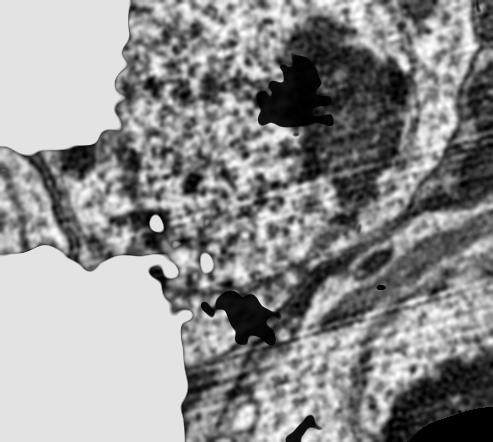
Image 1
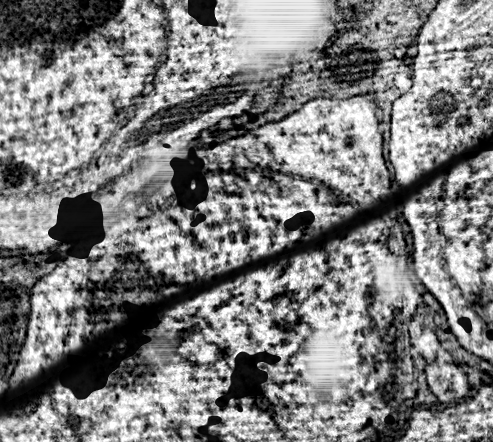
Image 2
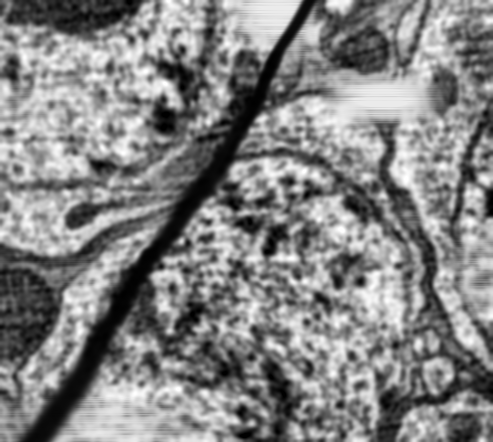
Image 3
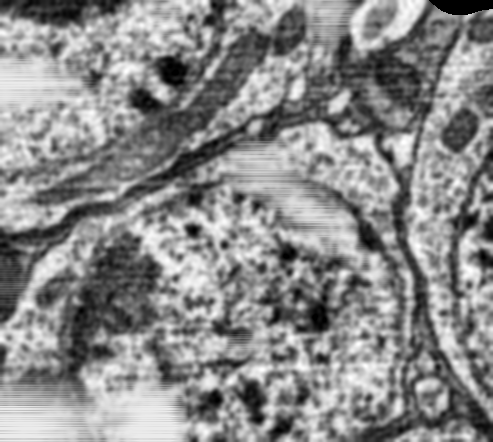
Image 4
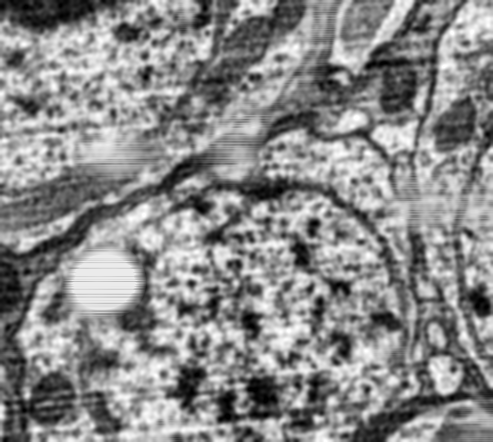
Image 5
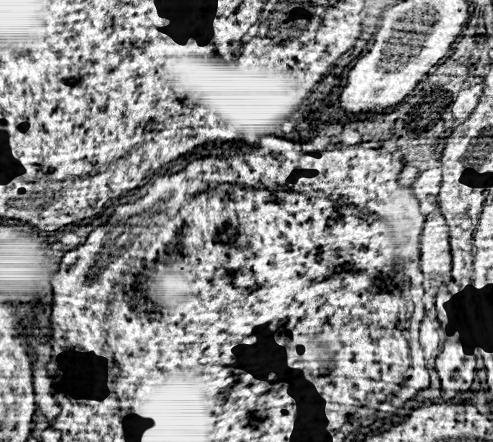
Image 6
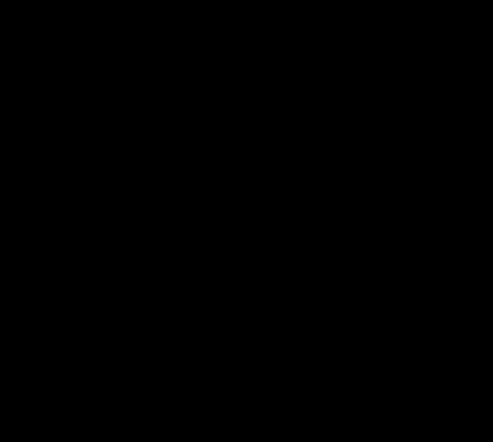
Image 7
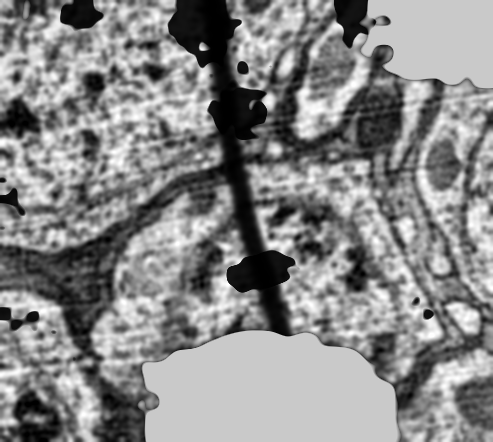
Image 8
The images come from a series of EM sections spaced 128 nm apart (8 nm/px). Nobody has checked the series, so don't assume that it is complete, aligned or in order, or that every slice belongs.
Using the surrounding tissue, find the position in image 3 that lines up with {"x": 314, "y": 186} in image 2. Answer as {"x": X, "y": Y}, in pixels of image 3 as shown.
{"x": 307, "y": 155}

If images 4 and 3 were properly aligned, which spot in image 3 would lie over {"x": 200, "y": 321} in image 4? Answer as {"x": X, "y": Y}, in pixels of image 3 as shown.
{"x": 192, "y": 297}

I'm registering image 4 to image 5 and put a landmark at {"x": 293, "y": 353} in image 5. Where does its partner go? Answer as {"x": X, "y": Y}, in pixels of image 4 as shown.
{"x": 282, "y": 359}

